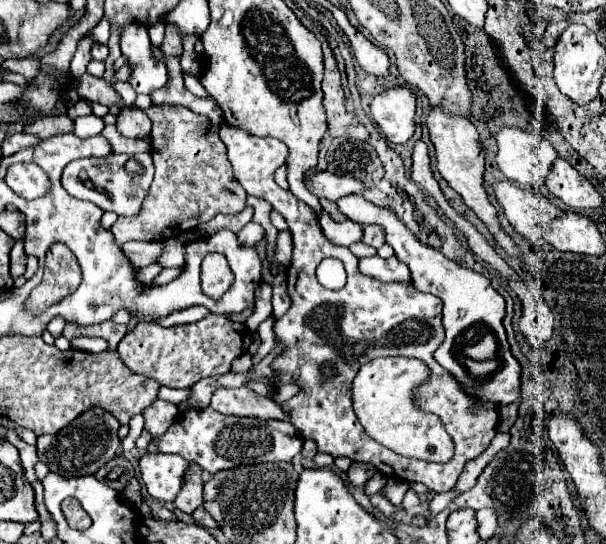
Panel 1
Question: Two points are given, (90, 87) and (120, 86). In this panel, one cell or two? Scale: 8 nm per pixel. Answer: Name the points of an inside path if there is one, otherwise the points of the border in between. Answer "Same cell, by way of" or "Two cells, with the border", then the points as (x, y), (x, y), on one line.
Two cells, with the border (112, 83), (113, 88), (120, 94), (120, 97), (122, 97), (124, 103), (127, 106), (132, 106), (134, 104)

